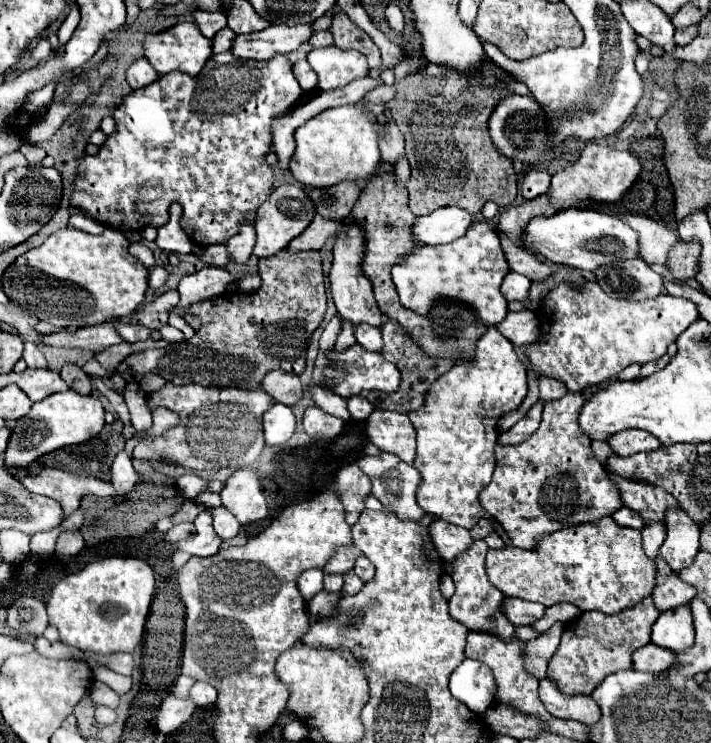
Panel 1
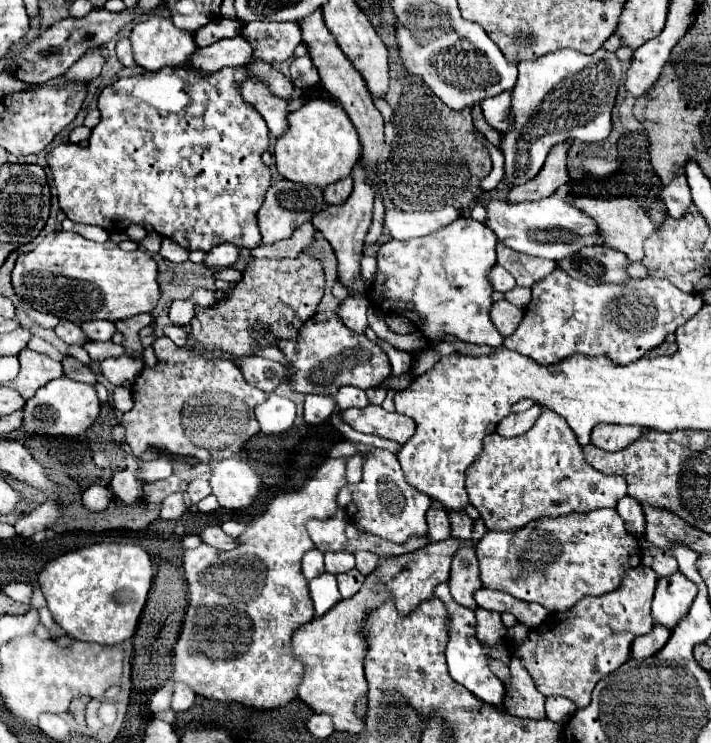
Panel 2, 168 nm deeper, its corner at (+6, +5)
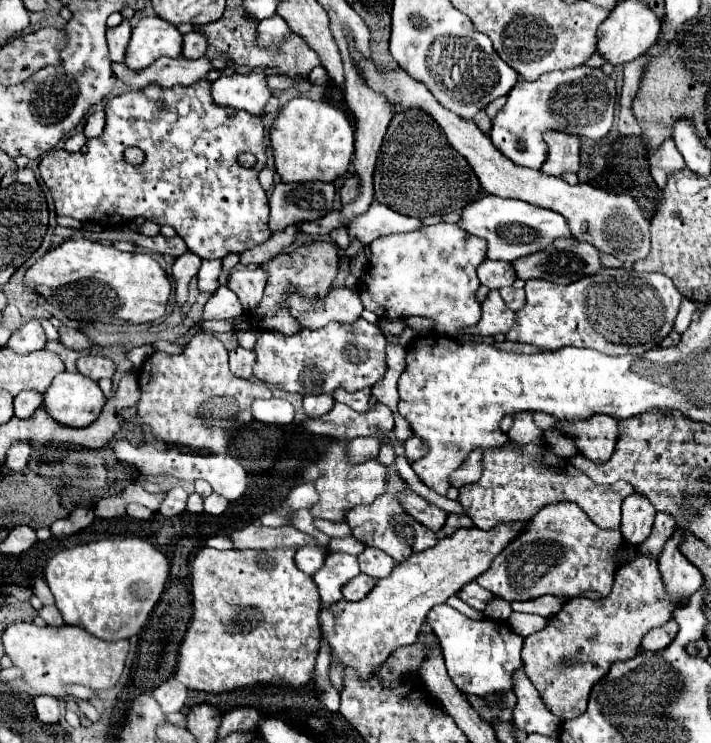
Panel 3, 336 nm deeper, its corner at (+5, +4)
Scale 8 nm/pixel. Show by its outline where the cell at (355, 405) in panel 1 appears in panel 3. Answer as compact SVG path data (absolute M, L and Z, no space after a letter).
M336 389L334 391L334 399L352 407L354 411L366 411L368 409L368 399L370 395L364 393L364 391L356 391L356 393L348 393L344 389Z

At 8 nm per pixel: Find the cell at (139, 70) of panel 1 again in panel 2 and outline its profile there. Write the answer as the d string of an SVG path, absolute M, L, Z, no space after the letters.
M121 38L121 40L117 42L115 52L117 52L119 62L121 62L125 68L133 68L133 66L137 66L137 62L135 62L135 58L133 58L133 48L131 48L129 38Z

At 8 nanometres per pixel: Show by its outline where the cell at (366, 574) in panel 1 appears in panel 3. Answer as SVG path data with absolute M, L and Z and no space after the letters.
M366 547L360 555L358 555L358 563L362 573L374 577L374 579L384 579L392 573L394 569L394 561L390 555L386 555L384 551L376 549L376 547Z

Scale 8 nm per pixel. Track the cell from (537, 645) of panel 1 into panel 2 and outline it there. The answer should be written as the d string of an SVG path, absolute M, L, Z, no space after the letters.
M517 654L511 656L509 670L511 684L507 686L507 694L503 700L505 710L519 718L545 718L545 696L535 688L531 674L521 664L521 658Z

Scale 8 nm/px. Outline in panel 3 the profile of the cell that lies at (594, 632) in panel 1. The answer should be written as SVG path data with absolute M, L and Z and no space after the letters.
M636 553L634 561L616 571L608 597L600 601L574 597L564 603L562 611L542 631L524 639L524 671L548 711L560 721L574 719L586 711L590 689L608 673L610 665L638 655L642 637L650 629L670 621L674 609L680 605L674 605L672 597L666 595L658 561L650 555Z

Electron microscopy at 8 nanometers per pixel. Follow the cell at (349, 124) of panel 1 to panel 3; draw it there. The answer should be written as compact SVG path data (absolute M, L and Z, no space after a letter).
M296 97L280 109L278 117L270 125L270 145L276 173L284 183L334 181L350 167L354 133L348 117L338 107L324 101Z

